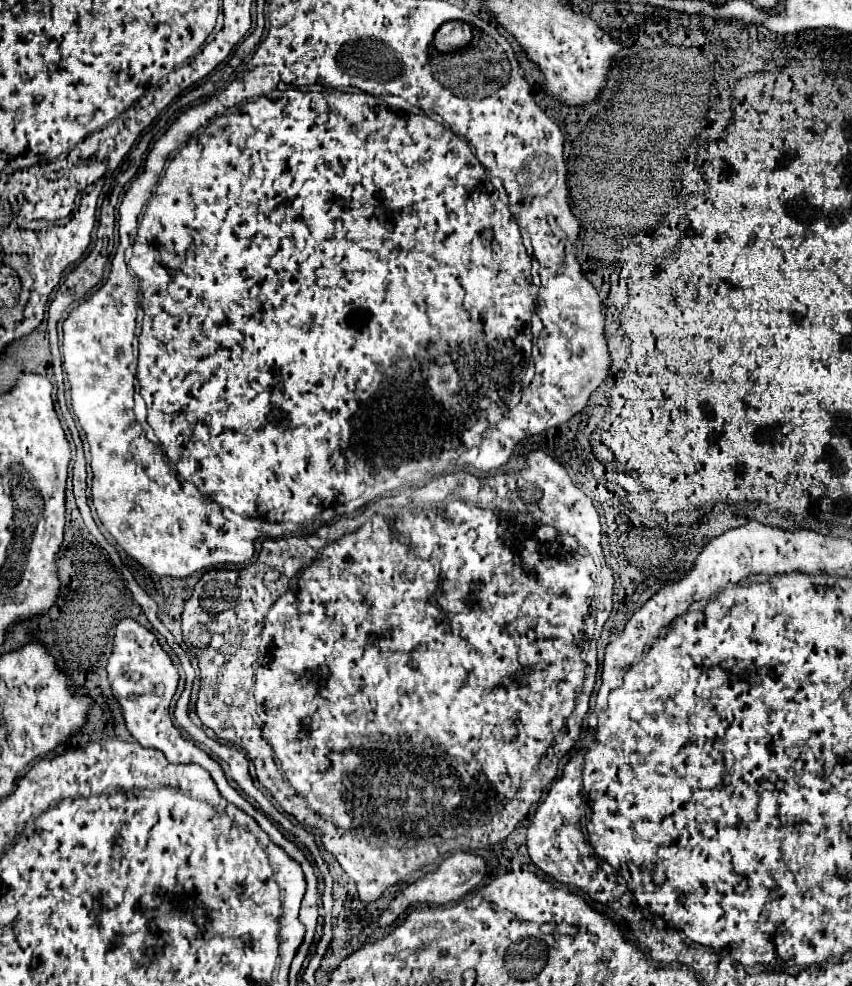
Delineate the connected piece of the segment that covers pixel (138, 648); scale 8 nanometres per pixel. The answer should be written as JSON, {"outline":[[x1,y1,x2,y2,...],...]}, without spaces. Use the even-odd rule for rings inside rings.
{"outline":[[123,619,119,625,117,625,117,631,115,631,115,641,113,641,113,653,109,657,109,663,107,663,107,673,109,673,109,683,111,683,111,689,123,709,123,719,125,719,125,727,127,731,131,733,131,737,143,745,143,747,155,747,159,751,163,751,163,755,167,757,167,761,171,763,197,763,201,765,205,771,209,771,211,779,215,781,219,793,233,805,237,805,241,811,245,811,247,815,251,815,259,827,271,837,273,843,277,843,279,847,283,847,291,857,295,857,295,861,301,863,303,867,303,873,307,877,307,893,309,893,309,903,303,903,301,905,301,911,303,913,309,913,309,923,303,923,307,927,307,935,305,935,305,941,307,941,307,947,309,947,309,937,311,937,311,943,313,943,313,937,315,937,315,929,317,929,317,919,319,919,319,911,317,911,317,899,319,899,319,893,317,893,317,875,309,863,309,859,305,857,305,853,301,851,301,847,297,843,293,843,291,839,287,839,273,821,267,821,267,817,263,817,263,813,259,813,259,809,255,809,239,791,235,791,227,779,225,779,225,773,223,769,219,769,219,763,213,761,205,751,201,751,193,741,189,739,183,739,181,733,175,729,175,725,171,723,169,719,169,707,171,707,171,699,177,691,177,683,179,683,179,673,173,665,173,661,169,659,169,655,161,649,157,637,141,627,137,621,133,619]]}

